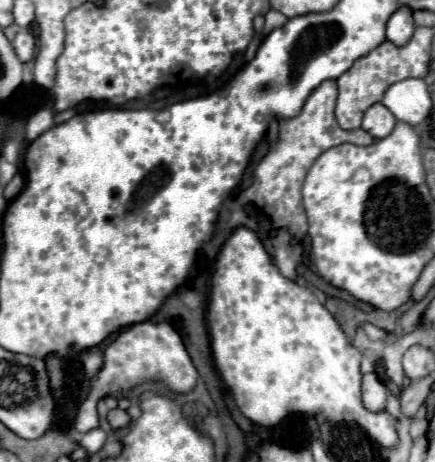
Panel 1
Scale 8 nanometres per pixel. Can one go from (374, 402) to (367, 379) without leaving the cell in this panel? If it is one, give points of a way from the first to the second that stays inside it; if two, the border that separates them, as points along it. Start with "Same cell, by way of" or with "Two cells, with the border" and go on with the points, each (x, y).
Same cell, by way of (373, 391)

